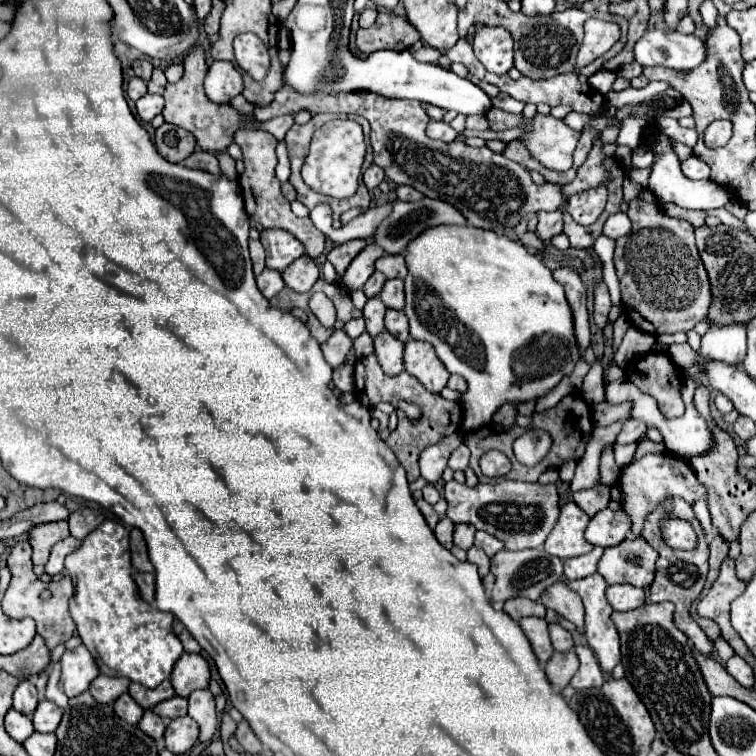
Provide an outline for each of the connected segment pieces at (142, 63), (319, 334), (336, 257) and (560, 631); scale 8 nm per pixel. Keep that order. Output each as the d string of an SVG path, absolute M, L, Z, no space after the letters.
M135 59L133 65L131 65L131 69L133 69L133 73L135 73L137 77L141 77L143 81L149 81L149 79L151 79L153 65L151 65L149 59Z
M309 313L309 331L311 331L311 335L313 335L319 343L323 343L323 341L327 341L327 339L331 337L331 331L333 331L333 329L325 329L325 327L317 321L317 317L315 317L313 313Z
M353 239L353 241L347 241L347 243L337 245L335 249L331 249L329 255L327 255L327 259L333 263L335 271L337 271L339 275L343 275L345 269L347 269L347 265L351 263L351 259L355 259L355 255L357 255L359 251L363 251L365 245L367 245L365 239Z
M549 623L549 635L555 651L571 651L573 649L573 637L567 629L563 629L559 623Z

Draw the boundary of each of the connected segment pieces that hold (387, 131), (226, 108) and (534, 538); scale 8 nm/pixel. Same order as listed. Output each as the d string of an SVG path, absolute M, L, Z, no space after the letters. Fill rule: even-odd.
M281 87L275 99L265 107L255 107L253 115L257 121L269 121L279 115L295 115L303 109L309 113L357 113L365 117L371 123L371 145L375 153L375 163L385 171L387 179L397 185L411 185L425 197L451 203L465 215L467 223L473 227L513 237L513 233L507 229L527 219L531 213L555 211L561 203L565 203L568 213L577 223L591 225L603 213L607 203L605 187L595 187L565 199L561 195L561 185L535 185L525 167L513 163L511 159L505 159L501 153L493 153L487 147L475 149L465 145L463 141L443 143L429 139L425 135L429 117L419 101L385 99L365 91L339 95L301 95L289 87ZM521 189L525 197L521 197Z
M195 45L187 53L187 57L183 59L183 67L185 67L185 73L183 73L181 81L175 83L175 85L167 85L167 89L163 93L163 99L165 99L163 117L165 117L167 123L173 123L173 125L183 127L189 133L193 133L195 139L197 139L197 145L203 151L211 151L211 153L225 151L233 143L235 131L239 131L241 123L245 123L245 115L241 115L231 105L213 103L205 95L203 77L207 73L207 65L205 65L205 55L203 55L203 47L201 45Z
M453 479L445 483L445 499L449 503L445 515L449 519L465 519L453 523L469 523L481 531L497 535L505 547L513 551L541 547L559 517L559 493L555 485L503 479L499 483L479 483L475 487L467 487Z

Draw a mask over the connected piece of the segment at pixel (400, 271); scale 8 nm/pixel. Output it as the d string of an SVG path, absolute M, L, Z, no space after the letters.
M383 255L381 259L377 259L375 267L377 267L377 271L381 271L387 279L393 279L393 277L405 279L405 275L407 275L407 267L405 267L403 255Z

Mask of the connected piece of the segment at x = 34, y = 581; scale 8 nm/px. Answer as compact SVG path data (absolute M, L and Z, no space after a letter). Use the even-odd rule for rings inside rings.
M19 541L9 557L7 557L7 567L11 569L11 583L5 591L5 597L3 597L3 613L7 617L13 617L13 619L19 619L19 617L31 617L35 619L37 623L37 631L39 635L43 635L43 639L47 641L49 649L55 649L57 643L69 639L75 631L75 623L69 615L69 599L73 597L73 585L71 585L71 579L69 577L63 577L61 581L51 581L51 583L43 583L35 573L33 573L33 563L31 561L33 549L27 541ZM49 589L51 591L51 599L43 601L39 595L41 591Z

